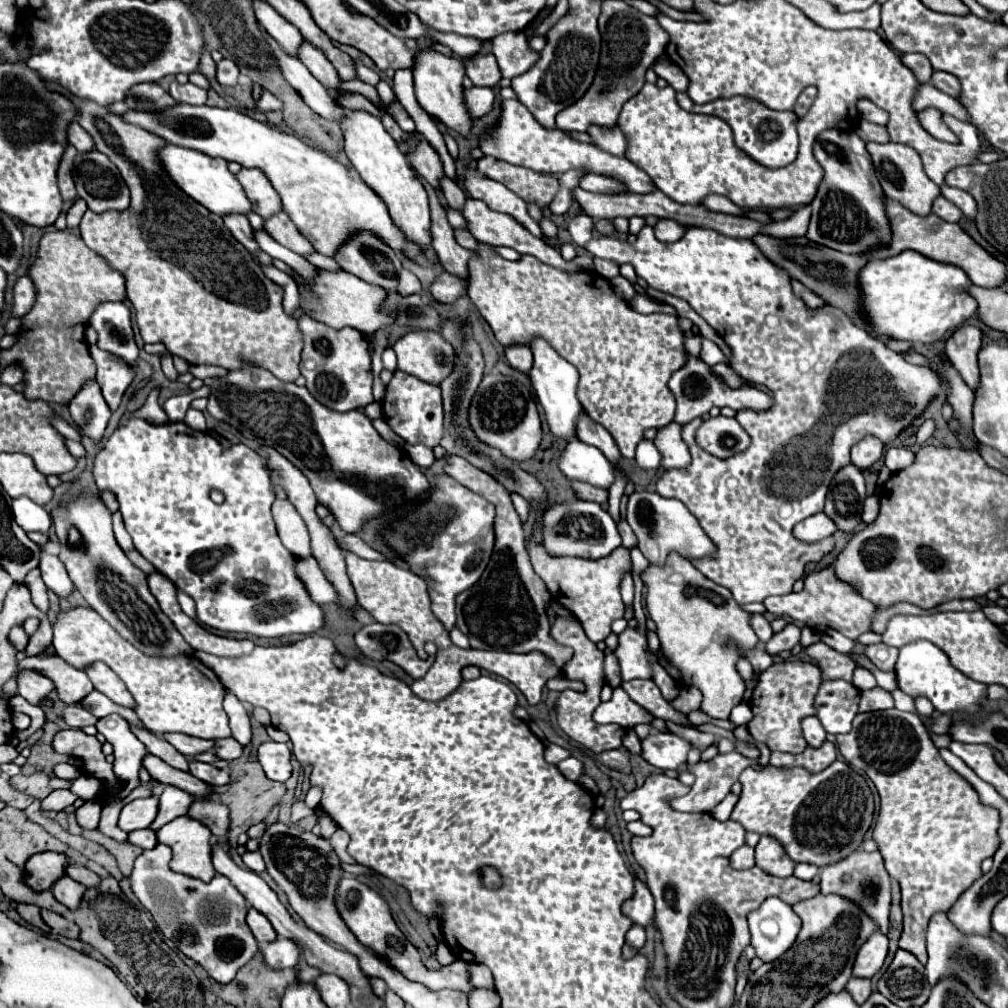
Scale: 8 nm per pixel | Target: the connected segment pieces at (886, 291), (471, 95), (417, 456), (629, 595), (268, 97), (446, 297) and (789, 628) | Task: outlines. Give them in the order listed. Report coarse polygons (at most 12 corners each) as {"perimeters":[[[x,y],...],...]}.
{"perimeters":[[[911,249],[869,259],[873,329],[935,343],[977,311],[967,273]],[[489,87],[463,89],[467,111],[483,117],[491,111],[495,93]],[[407,445],[407,455],[419,467],[431,467],[429,447]],[[623,577],[621,595],[627,607],[633,607],[633,579]],[[261,89],[257,99],[257,109],[279,111],[281,101],[273,97],[269,91]],[[443,271],[429,291],[441,303],[467,293],[467,279]],[[787,623],[775,633],[765,651],[777,655],[793,649],[801,639],[801,629]]]}

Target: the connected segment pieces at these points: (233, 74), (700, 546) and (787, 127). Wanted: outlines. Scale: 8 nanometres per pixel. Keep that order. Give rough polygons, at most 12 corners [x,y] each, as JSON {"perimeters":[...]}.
{"perimeters":[[[231,59],[217,63],[217,81],[233,87],[239,81],[239,67]],[[631,493],[627,523],[651,565],[717,547],[677,499]],[[751,97],[683,109],[717,115],[739,149],[765,167],[785,167],[799,151],[793,111]]]}

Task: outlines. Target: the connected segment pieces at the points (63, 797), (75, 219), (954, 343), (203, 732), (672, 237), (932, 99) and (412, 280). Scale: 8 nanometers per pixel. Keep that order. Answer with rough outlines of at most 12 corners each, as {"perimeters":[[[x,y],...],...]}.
{"perimeters":[[[70,790],[52,791],[43,801],[44,811],[61,811],[78,797]],[[83,199],[75,203],[67,211],[67,227],[79,227],[81,217],[87,211]],[[957,329],[945,343],[961,379],[979,389],[981,329]],[[85,607],[53,647],[107,663],[153,733],[231,736],[225,687],[197,657],[147,657]],[[659,219],[653,227],[655,237],[661,243],[679,241],[685,227],[671,221]],[[921,87],[913,99],[915,111],[935,107],[943,113],[967,113],[957,99],[935,89]],[[401,271],[397,291],[401,295],[421,293],[421,281]]]}

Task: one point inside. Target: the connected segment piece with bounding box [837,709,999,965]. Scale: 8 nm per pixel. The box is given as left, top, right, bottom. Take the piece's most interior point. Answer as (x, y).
(933, 832)

